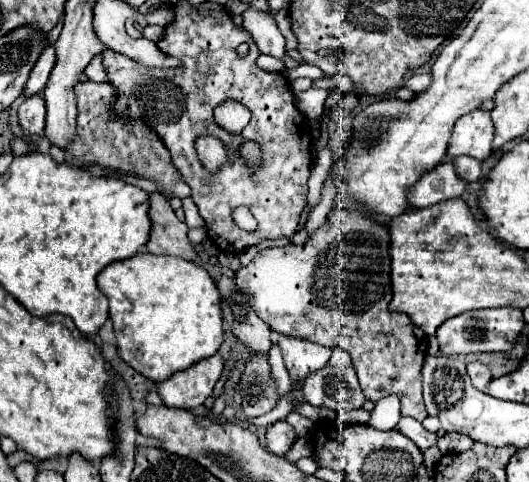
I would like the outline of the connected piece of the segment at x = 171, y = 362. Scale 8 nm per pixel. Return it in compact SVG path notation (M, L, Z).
M143 252L109 264L97 276L97 284L109 298L119 356L153 382L163 382L173 372L211 358L223 344L217 284L195 262Z

